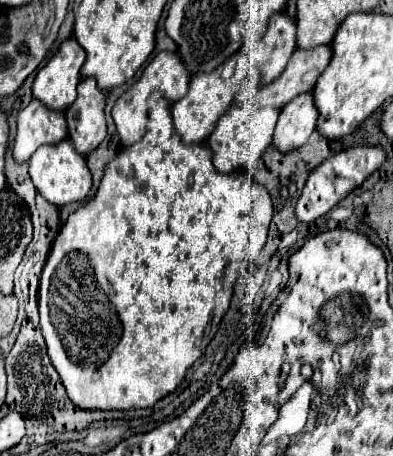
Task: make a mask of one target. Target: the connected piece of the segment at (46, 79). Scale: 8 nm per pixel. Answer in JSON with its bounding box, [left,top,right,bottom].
[33,38,87,110]

